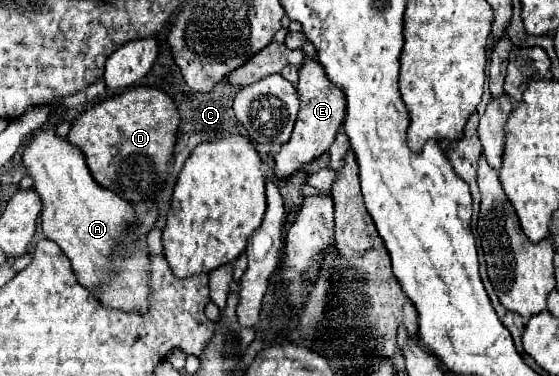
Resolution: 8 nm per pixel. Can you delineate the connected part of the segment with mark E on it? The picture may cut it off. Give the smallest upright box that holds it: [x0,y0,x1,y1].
[275,56,347,178]

